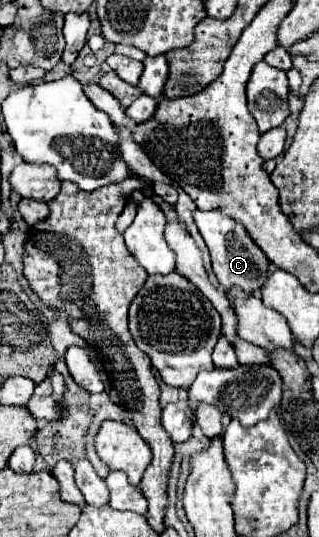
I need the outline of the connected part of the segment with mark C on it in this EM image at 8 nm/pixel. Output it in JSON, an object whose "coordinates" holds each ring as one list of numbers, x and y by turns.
{"coordinates":[[220,209,194,211,194,221,210,249,214,275,218,277,218,283,224,287,224,291,230,291,232,287,240,287,248,295,260,291,262,285,268,281,270,263,268,263,266,255,262,253,262,249,250,239,246,229,242,225,234,223,234,219,224,215]]}

